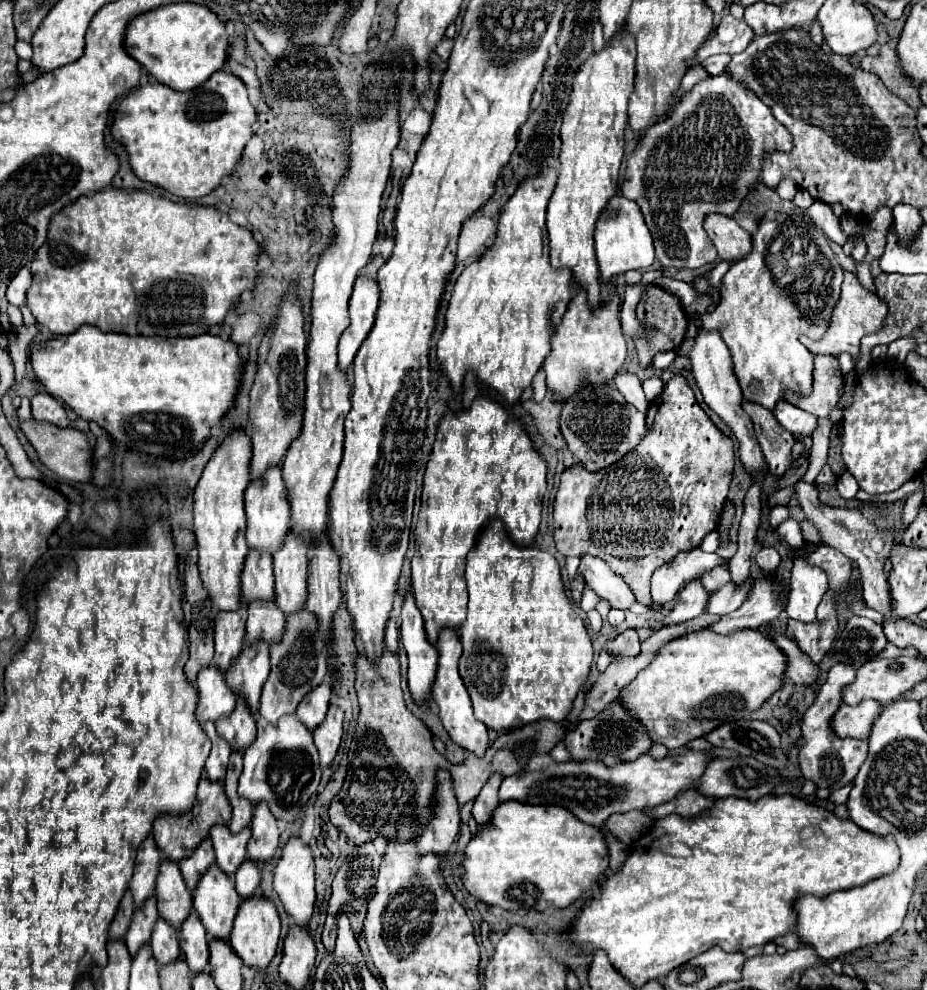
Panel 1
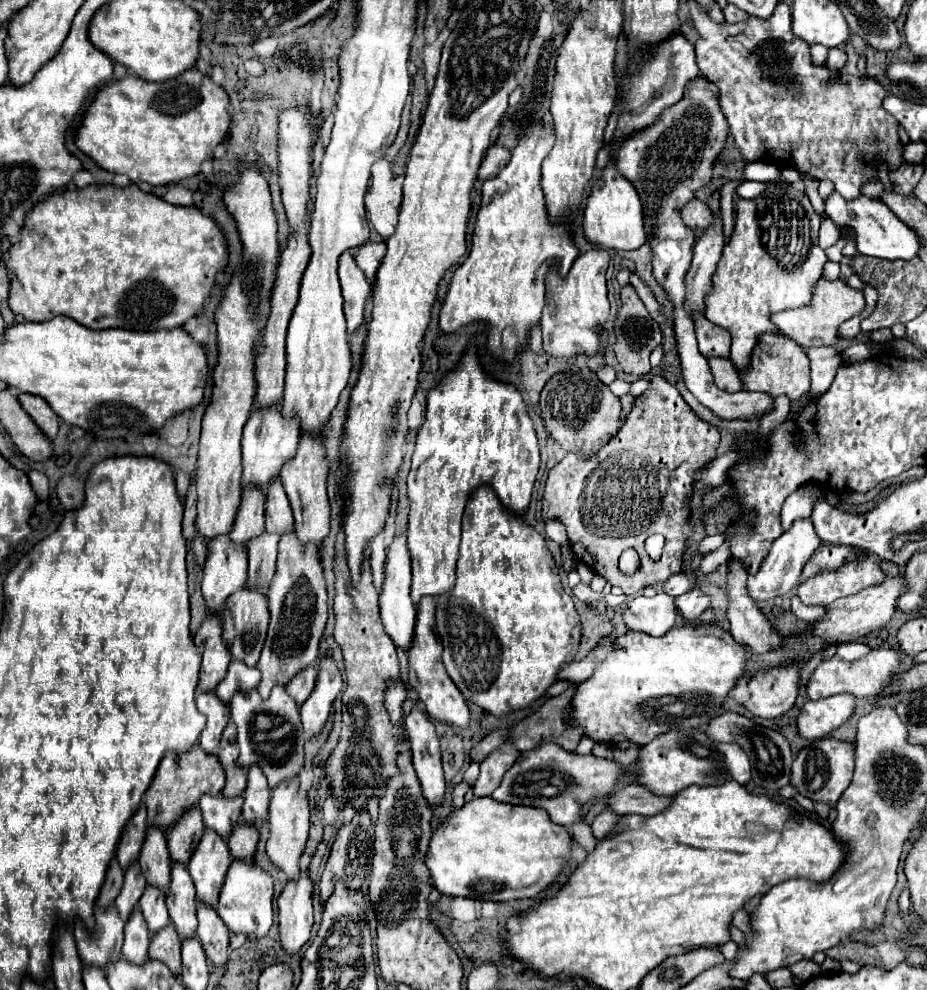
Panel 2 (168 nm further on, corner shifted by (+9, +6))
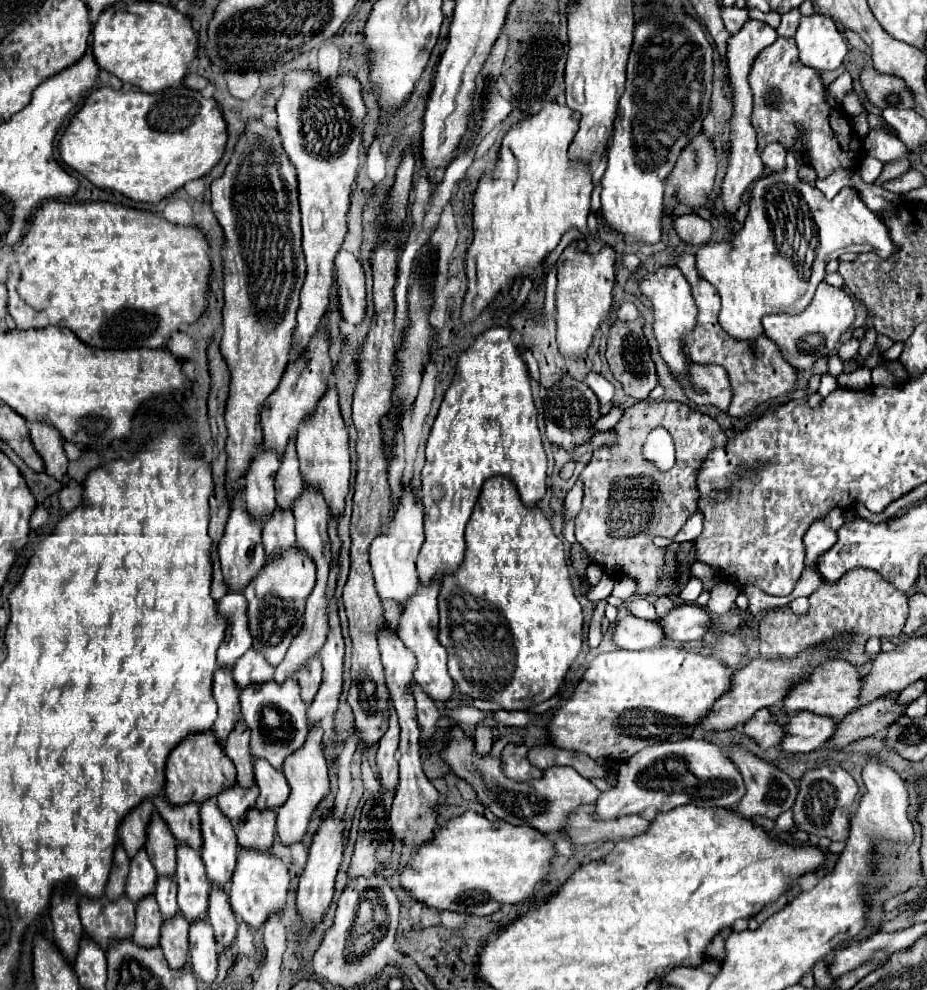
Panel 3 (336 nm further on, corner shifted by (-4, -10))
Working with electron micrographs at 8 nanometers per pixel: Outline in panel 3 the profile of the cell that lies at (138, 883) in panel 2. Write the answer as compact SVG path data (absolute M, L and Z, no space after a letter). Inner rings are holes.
M138 852L138 856L130 862L130 874L128 874L128 886L126 886L126 896L138 904L142 898L150 896L156 888L156 872L154 866L150 864L146 852Z

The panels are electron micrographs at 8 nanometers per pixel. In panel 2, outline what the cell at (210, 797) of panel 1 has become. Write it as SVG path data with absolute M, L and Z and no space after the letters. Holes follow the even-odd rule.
M197 744L193 746L193 752L187 752L185 756L165 756L161 760L161 768L157 768L157 776L153 778L153 784L149 786L149 792L145 792L145 806L147 806L147 818L149 824L159 826L165 830L171 826L191 804L197 804L203 794L219 794L225 786L225 772L221 768L221 762L217 756L209 756L207 752L201 752Z

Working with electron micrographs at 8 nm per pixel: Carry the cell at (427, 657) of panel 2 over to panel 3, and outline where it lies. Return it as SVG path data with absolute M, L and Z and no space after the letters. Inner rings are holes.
M434 582L428 588L418 588L414 598L402 606L402 616L398 624L398 636L406 648L416 656L414 680L426 696L430 696L438 706L446 706L454 700L454 682L446 668L446 648L438 642L438 592L440 584Z

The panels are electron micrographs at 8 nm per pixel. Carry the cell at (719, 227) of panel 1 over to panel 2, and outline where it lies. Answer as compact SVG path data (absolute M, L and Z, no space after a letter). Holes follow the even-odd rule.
M691 200L681 208L681 220L685 222L685 226L689 226L693 232L701 234L709 224L713 224L713 216L711 210L707 208L705 202L701 200Z

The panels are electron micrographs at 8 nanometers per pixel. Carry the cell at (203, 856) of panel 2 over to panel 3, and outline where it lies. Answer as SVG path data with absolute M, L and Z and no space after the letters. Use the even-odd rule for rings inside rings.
M210 800L210 804L202 804L200 808L202 818L202 860L206 866L208 880L228 890L232 874L238 864L238 842L236 834L230 822L226 822L226 816L218 812L218 804Z

